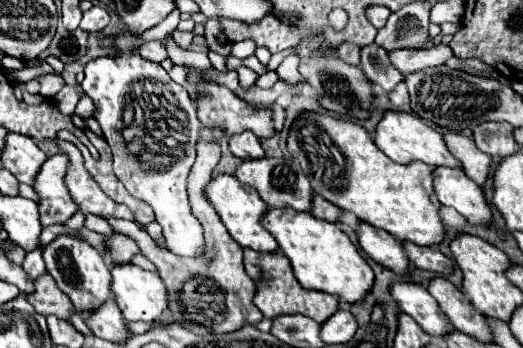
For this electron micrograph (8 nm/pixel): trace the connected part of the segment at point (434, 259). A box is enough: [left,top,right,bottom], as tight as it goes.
[404,242,454,276]

